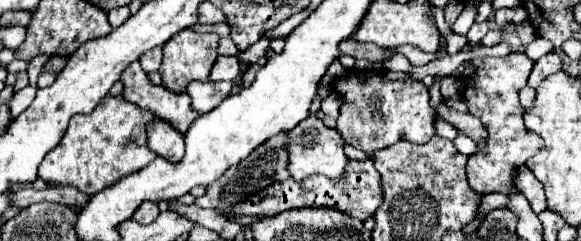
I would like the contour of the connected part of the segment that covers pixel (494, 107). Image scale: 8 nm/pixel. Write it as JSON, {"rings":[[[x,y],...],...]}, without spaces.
{"rings":[[[515,52],[503,58],[471,60],[471,66],[463,72],[463,82],[465,82],[463,96],[467,108],[483,122],[483,126],[489,132],[485,150],[479,150],[467,162],[467,180],[477,194],[489,194],[489,192],[507,194],[507,190],[515,190],[515,184],[511,182],[515,166],[525,164],[525,160],[531,158],[531,154],[543,148],[543,140],[539,136],[527,134],[523,126],[525,108],[519,104],[519,90],[527,84],[531,68],[533,60],[529,60],[523,52]]]}

